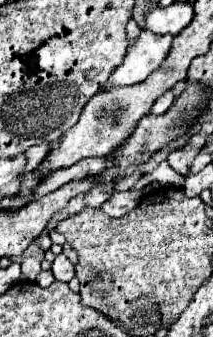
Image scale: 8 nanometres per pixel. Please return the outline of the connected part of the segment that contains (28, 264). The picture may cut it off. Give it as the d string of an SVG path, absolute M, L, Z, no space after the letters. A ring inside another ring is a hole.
M36 257L26 258L21 263L20 280L23 282L34 282L37 275L42 271L41 260Z

